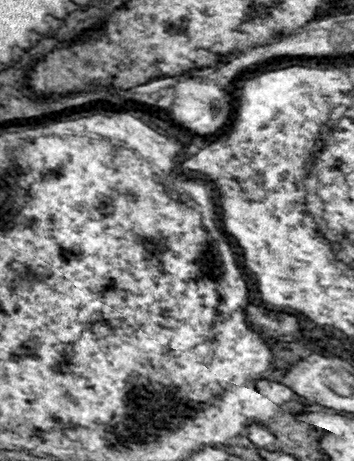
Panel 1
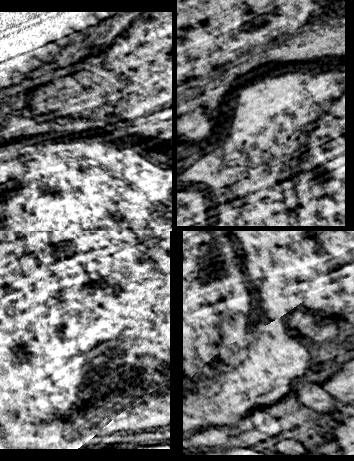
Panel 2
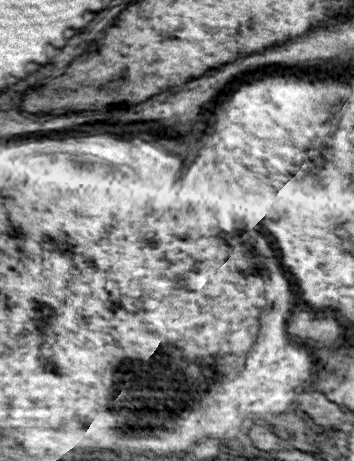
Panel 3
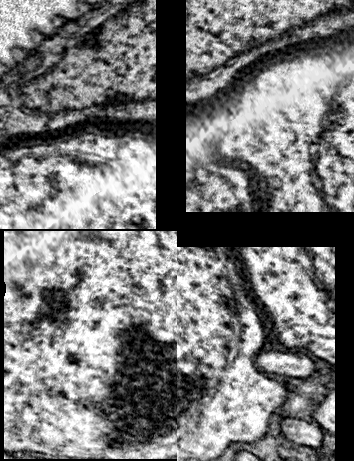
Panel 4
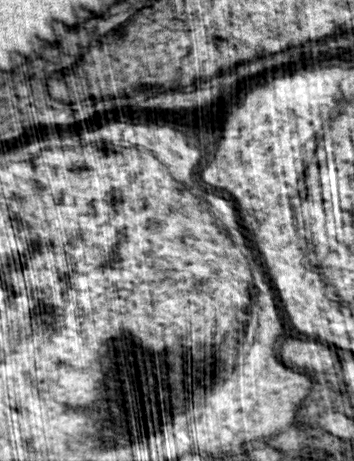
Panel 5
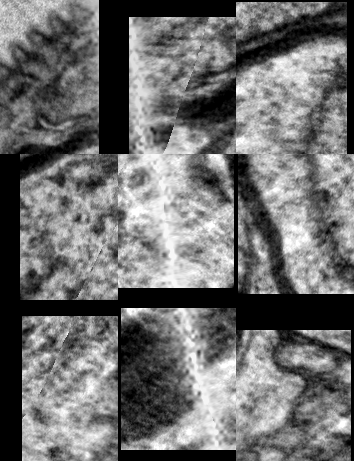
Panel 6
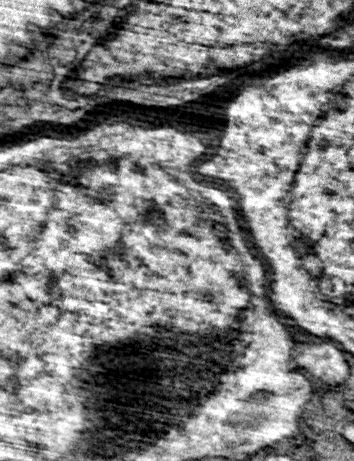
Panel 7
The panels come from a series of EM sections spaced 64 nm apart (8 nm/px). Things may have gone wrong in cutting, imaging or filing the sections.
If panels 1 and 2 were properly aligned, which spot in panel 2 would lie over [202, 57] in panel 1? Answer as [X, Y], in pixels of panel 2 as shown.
[200, 66]

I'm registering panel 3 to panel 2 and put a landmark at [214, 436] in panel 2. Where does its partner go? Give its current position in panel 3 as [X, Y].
[206, 444]

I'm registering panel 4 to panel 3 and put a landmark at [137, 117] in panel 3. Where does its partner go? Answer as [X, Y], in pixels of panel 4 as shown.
[129, 115]

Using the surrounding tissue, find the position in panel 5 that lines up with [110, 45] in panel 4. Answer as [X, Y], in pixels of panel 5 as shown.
[137, 40]

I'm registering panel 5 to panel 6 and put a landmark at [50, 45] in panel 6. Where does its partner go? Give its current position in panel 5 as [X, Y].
[70, 31]

